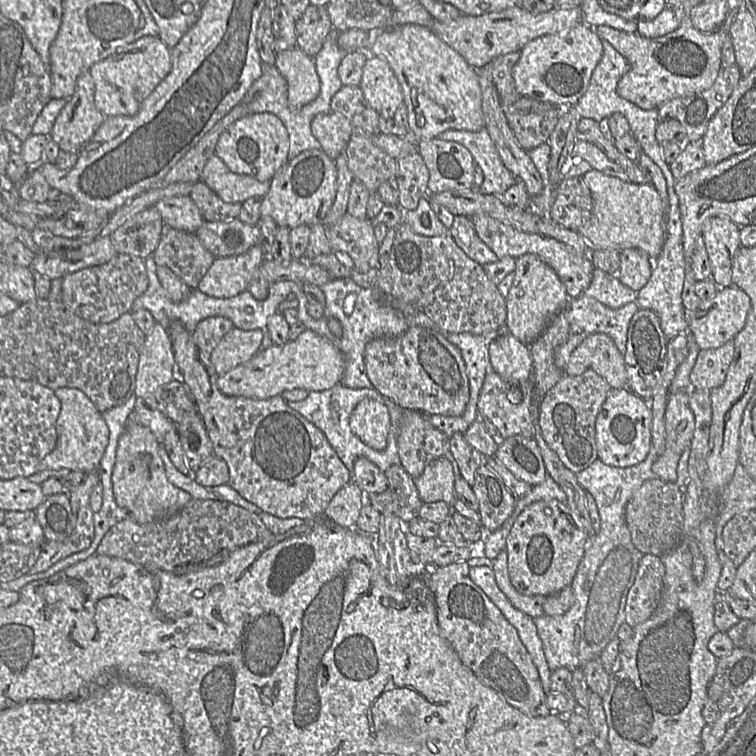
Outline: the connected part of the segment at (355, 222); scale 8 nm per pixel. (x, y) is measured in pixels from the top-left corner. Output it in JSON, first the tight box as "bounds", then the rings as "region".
{"bounds":[327,213,380,273],"region":[[[345,213],[337,223],[327,228],[327,237],[332,251],[349,254],[358,273],[379,268],[380,244],[370,219],[359,219]]]}

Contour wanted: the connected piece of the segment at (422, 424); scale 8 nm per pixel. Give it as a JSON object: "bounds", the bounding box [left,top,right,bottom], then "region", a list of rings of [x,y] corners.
{"bounds":[397,408,450,479],"region":[[[403,408],[397,443],[400,464],[415,479],[431,461],[447,457],[450,437],[432,426],[422,412]]]}

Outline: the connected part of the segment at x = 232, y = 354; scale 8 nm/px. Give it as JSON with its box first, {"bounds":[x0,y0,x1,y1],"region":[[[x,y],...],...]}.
{"bounds":[210,327,263,376],"region":[[[233,327],[219,341],[210,354],[218,376],[250,360],[260,349],[263,330],[241,330]]]}

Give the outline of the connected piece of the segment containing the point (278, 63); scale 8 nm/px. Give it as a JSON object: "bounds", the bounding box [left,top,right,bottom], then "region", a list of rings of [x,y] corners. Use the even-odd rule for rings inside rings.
{"bounds":[274,46,320,109],"region":[[[295,46],[277,53],[274,65],[287,81],[291,107],[300,109],[318,96],[320,80],[313,57]]]}

